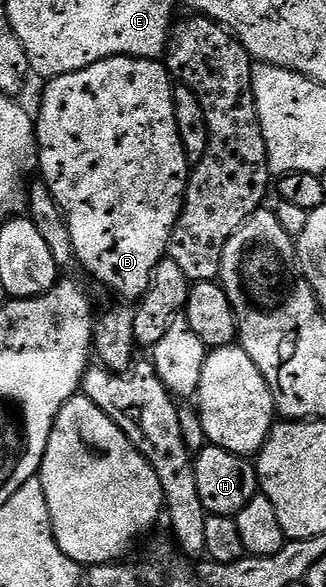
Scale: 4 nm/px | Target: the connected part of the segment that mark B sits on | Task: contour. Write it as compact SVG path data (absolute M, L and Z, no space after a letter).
M111 57L102 59L90 67L82 67L82 71L67 73L61 77L51 78L47 82L44 94L40 97L40 114L34 117L36 127L36 147L38 150L38 173L45 185L54 195L58 207L64 213L66 223L70 227L70 239L75 260L96 281L101 281L108 289L113 289L120 299L139 299L144 296L152 282L152 273L160 261L165 260L170 235L180 218L184 206L184 192L188 186L190 164L186 151L183 150L182 139L179 138L178 123L175 122L173 78L168 72L167 64L159 60L147 61L144 57Z

